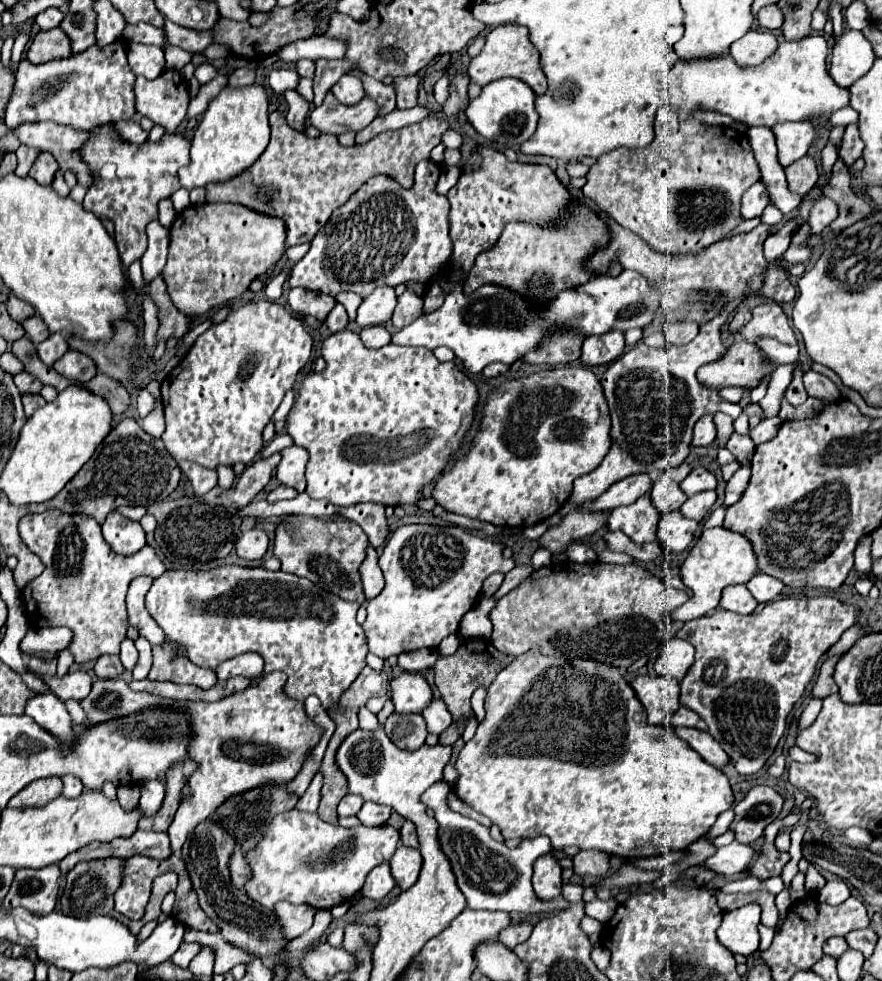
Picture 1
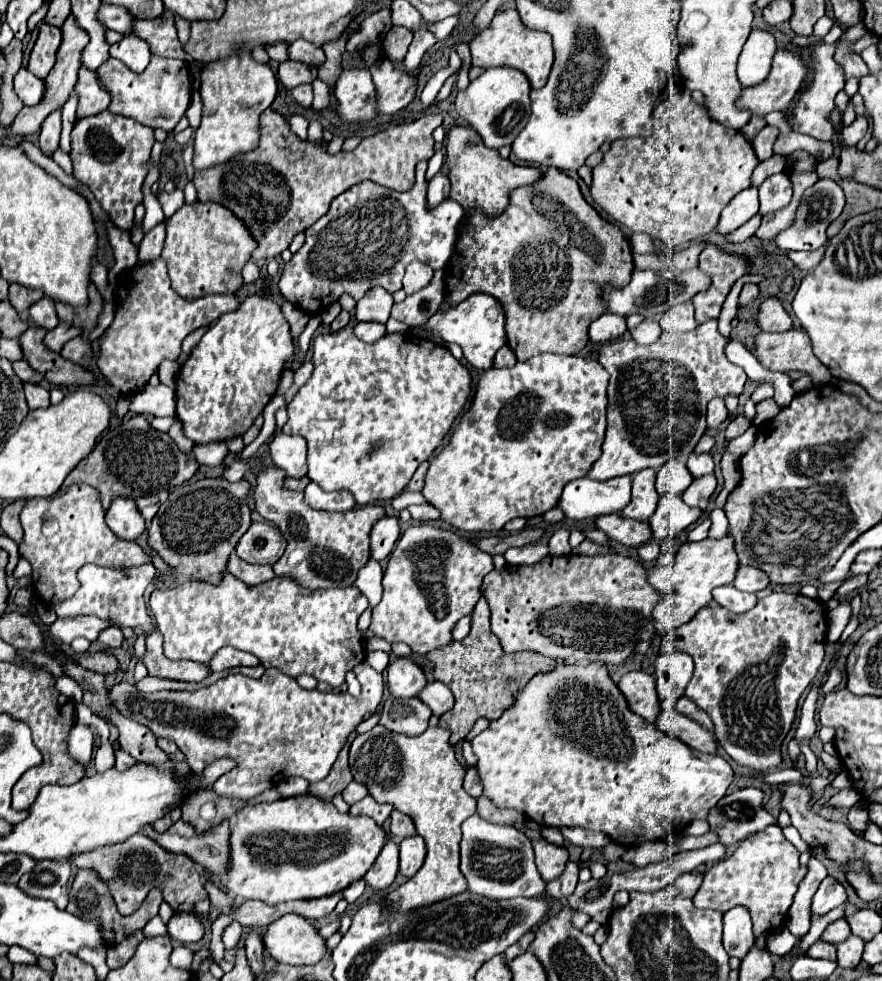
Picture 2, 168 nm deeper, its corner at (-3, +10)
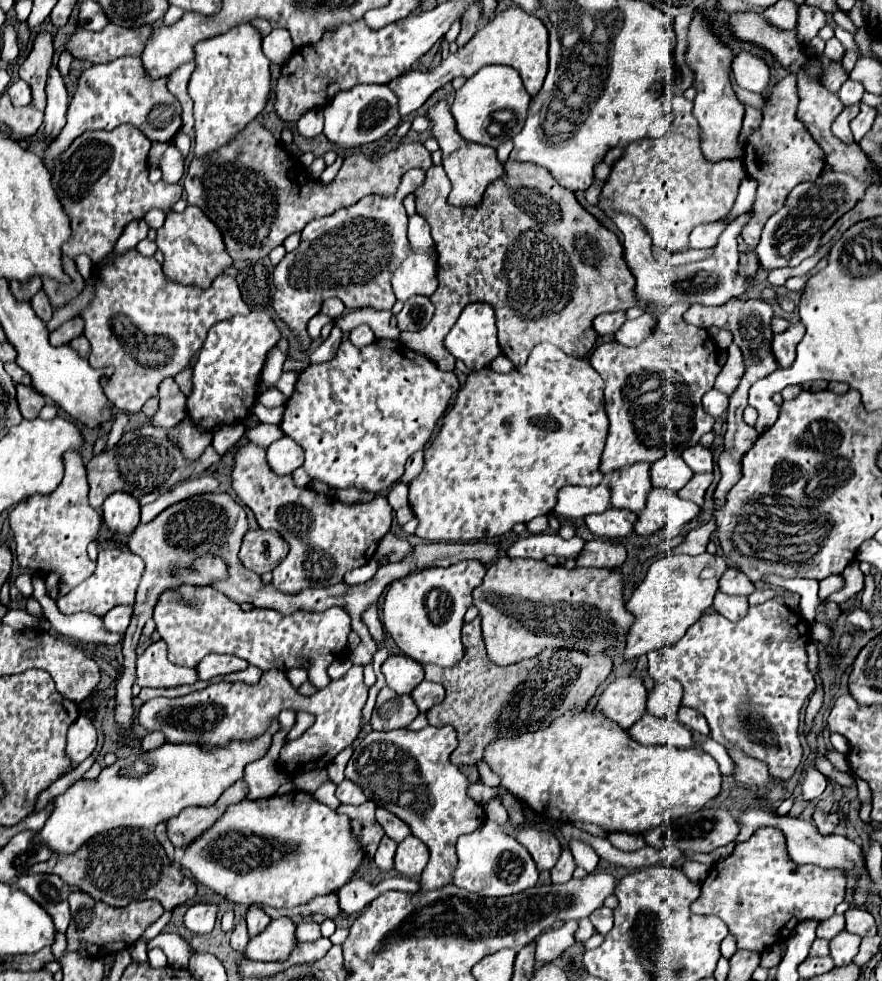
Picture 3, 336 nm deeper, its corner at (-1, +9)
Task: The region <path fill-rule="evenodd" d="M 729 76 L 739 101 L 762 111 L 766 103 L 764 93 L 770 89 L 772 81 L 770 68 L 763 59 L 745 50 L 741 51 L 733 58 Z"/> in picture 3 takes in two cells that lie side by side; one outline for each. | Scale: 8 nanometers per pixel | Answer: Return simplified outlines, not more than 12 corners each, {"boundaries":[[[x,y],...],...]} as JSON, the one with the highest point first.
{"boundaries":[[[741,51],[731,70],[741,89],[764,94],[772,73],[761,57]],[[731,70],[730,82],[739,101],[752,105],[762,111],[766,103],[765,94],[753,93],[741,89],[735,83]]]}

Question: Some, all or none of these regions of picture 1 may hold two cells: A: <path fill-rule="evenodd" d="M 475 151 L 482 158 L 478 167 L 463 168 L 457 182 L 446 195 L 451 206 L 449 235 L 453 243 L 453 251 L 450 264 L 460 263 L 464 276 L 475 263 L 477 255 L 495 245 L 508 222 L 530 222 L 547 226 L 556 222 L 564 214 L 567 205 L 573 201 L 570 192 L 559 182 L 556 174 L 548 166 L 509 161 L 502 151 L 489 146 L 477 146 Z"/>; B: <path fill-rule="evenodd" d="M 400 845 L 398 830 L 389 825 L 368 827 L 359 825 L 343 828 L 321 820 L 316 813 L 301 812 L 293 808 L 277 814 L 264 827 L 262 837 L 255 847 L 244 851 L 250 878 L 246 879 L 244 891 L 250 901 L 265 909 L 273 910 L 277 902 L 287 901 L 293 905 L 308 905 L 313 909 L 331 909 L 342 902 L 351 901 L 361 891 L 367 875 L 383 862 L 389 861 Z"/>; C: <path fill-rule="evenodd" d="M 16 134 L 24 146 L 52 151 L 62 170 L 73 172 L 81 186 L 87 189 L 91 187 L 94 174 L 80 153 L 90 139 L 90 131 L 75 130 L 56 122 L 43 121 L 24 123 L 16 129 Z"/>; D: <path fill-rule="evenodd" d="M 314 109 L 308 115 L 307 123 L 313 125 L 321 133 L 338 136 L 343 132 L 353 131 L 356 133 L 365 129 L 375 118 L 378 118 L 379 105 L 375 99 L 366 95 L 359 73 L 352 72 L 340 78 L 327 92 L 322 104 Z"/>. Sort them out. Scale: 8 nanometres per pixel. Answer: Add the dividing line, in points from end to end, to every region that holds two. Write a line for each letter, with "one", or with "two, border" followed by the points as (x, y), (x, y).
A: one
B: one
C: one
D: two, border (330, 91), (339, 101), (346, 105), (356, 104), (365, 94)

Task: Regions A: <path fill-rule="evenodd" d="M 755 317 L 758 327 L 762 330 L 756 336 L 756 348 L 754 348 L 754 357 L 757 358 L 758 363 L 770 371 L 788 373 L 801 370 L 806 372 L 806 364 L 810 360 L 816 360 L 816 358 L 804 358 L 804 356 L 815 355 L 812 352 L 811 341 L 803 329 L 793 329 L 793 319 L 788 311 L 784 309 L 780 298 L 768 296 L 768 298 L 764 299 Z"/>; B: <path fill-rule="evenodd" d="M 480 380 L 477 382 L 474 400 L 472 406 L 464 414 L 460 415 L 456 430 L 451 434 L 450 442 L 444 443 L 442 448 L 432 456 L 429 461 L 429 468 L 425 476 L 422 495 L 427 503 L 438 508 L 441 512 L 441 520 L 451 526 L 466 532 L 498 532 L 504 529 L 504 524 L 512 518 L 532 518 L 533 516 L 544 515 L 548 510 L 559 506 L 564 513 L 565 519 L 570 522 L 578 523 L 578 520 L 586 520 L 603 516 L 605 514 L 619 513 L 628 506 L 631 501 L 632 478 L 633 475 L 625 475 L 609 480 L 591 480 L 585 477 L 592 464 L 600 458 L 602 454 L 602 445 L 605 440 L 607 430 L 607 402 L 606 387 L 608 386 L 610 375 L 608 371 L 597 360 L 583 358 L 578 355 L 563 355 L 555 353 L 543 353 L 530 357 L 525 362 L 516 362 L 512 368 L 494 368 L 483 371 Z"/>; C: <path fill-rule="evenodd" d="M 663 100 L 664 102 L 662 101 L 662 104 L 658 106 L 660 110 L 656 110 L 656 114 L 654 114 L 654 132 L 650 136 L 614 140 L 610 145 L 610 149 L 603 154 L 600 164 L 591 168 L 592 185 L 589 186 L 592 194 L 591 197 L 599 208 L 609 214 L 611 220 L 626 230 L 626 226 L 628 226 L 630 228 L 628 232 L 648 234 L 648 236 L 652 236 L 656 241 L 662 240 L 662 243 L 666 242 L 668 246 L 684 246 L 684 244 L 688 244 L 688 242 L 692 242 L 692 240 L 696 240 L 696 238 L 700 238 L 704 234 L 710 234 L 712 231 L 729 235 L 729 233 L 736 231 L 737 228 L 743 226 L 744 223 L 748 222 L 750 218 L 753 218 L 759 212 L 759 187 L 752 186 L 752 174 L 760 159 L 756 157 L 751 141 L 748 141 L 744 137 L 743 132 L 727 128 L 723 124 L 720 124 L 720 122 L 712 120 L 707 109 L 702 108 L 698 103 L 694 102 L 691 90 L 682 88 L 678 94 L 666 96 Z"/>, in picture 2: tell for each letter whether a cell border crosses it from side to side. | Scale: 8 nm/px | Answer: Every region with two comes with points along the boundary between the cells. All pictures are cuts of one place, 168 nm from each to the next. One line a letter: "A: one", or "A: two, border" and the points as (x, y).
A: two, border (792, 329), (782, 332), (762, 331)
B: two, border (584, 477), (572, 479), (562, 489), (557, 505)
C: two, border (751, 185), (741, 190), (721, 210), (715, 231)

